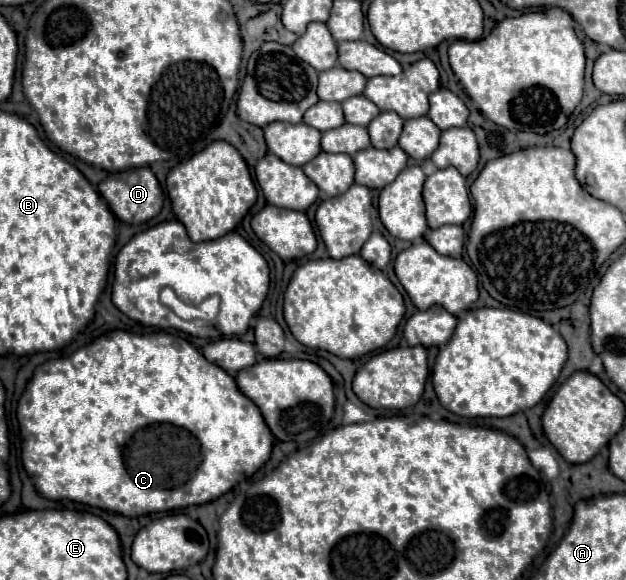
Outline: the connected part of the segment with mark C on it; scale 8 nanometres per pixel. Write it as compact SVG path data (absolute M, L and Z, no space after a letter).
M111 331L107 335L97 337L93 343L81 347L71 357L45 361L43 365L35 369L31 383L27 385L25 393L19 397L17 421L19 421L21 439L23 439L21 461L41 497L53 499L53 501L69 499L69 501L85 503L105 511L113 511L125 517L166 513L189 507L189 505L201 505L201 503L213 501L221 497L223 493L227 493L239 479L251 477L269 459L271 447L273 447L273 435L271 431L267 431L267 425L263 423L263 417L259 415L259 409L255 407L255 403L251 403L251 399L247 399L235 387L235 379L227 375L221 367L215 367L215 363L209 363L207 359L203 359L203 355L189 341L165 331L157 331L149 335Z

